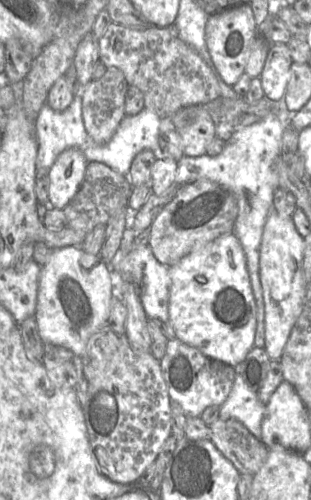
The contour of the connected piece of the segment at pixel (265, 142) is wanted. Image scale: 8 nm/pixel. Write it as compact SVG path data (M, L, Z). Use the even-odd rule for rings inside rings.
M269 114L253 124L236 128L225 142L222 152L217 156L206 154L197 157L182 156L177 162L174 184L181 186L200 179L216 182L234 195L238 215L235 220L234 233L240 241L247 262L247 269L256 303L257 326L254 346L265 346L265 306L259 275L260 245L263 229L268 215L273 210L275 191L280 187L275 174L275 160L281 157L282 134L289 123L281 123L275 114Z

